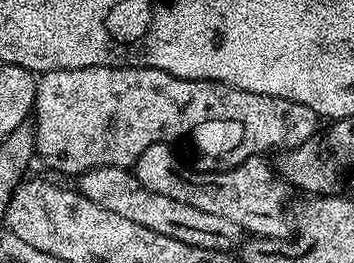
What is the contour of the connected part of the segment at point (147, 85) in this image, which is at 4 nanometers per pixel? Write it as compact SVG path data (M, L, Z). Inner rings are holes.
M94 66L93 68L79 68L78 70L54 70L53 72L43 73L43 75L41 75L36 81L36 107L34 109L36 156L39 157L39 159L44 159L54 171L65 172L66 175L72 176L72 178L79 177L81 172L85 172L91 168L97 168L98 166L118 166L119 168L131 169L136 163L136 158L142 154L142 150L146 150L146 146L152 146L154 144L171 144L173 146L181 146L180 144L193 144L193 146L196 147L196 152L198 155L205 156L205 158L208 160L217 160L217 162L220 163L217 165L235 166L242 163L243 160L250 160L259 157L261 154L268 154L264 152L272 152L275 150L275 148L280 148L279 150L297 148L302 144L302 142L309 140L311 136L317 135L321 124L321 117L317 116L314 110L310 110L310 106L302 106L302 102L294 102L293 100L278 98L277 96L271 96L270 94L254 94L253 92L247 92L246 90L235 88L229 84L220 84L216 80L187 80L186 78L178 78L174 74L166 74L166 70L158 70L157 68L107 68L106 66Z

